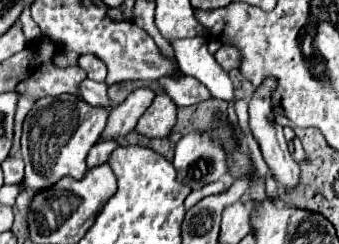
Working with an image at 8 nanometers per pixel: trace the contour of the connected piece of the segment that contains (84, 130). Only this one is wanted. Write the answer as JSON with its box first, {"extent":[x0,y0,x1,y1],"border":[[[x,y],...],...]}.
{"extent":[21,94,113,190],"border":[[[75,94],[45,96],[35,100],[33,108],[25,116],[21,136],[21,156],[25,160],[25,186],[41,190],[51,182],[73,176],[81,178],[87,170],[85,156],[89,148],[99,140],[113,106],[91,106]]]}

